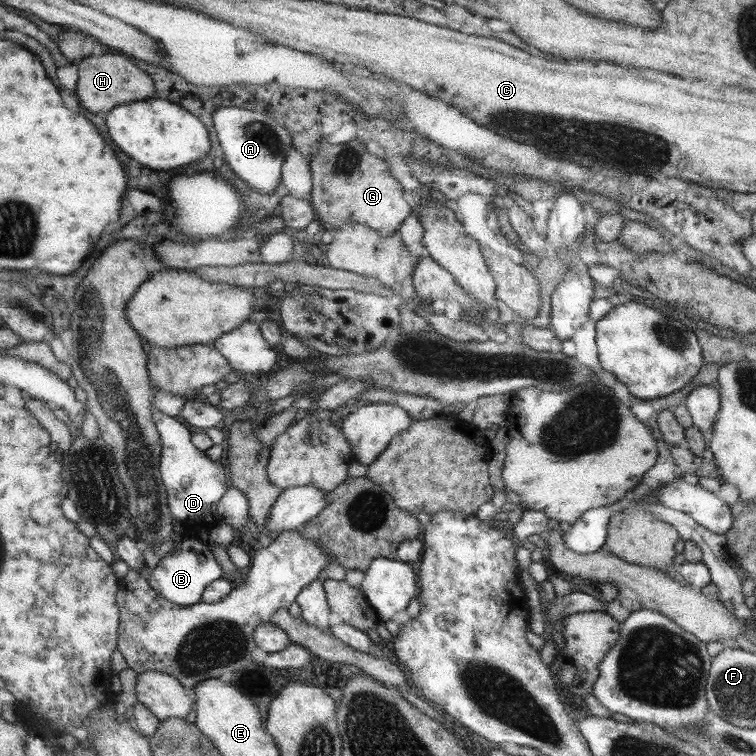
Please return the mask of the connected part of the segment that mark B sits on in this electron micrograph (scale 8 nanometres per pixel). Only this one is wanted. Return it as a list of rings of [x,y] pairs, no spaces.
[[[180,538],[174,541],[174,549],[165,557],[158,558],[156,568],[147,576],[146,582],[159,591],[164,598],[180,606],[193,606],[203,600],[204,590],[212,582],[223,578],[222,567],[214,559],[207,542]]]

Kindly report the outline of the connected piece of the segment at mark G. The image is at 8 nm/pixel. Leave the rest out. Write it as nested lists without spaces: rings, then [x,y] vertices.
[[[320,140],[309,166],[313,183],[309,201],[317,219],[332,226],[332,230],[357,223],[388,237],[399,231],[412,213],[410,204],[404,200],[404,190],[400,182],[392,178],[388,164],[372,156],[361,140],[336,145]]]

